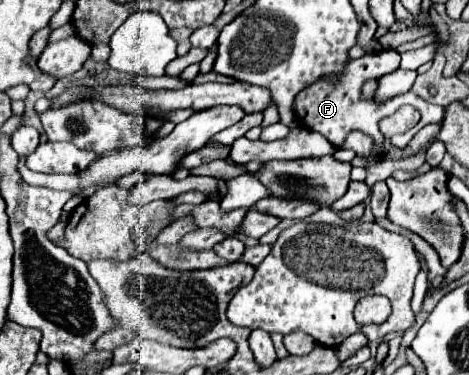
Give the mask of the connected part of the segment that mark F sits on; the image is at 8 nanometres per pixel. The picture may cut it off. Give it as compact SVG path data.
M378 50L378 52L364 54L364 56L358 58L358 60L350 60L348 66L346 66L346 70L344 70L344 74L342 74L342 78L340 78L342 82L332 84L332 82L320 80L320 82L304 88L304 90L294 98L294 102L292 102L292 112L294 112L294 116L298 118L300 126L306 126L308 130L320 132L320 134L322 134L330 144L334 144L336 148L342 148L346 136L348 136L350 132L354 132L354 130L368 134L368 136L372 138L372 142L374 142L374 150L372 150L372 154L366 156L366 158L380 158L380 156L384 154L384 146L382 146L382 144L384 144L384 138L382 138L382 132L378 130L378 122L380 122L384 116L394 114L400 106L410 104L410 106L414 106L416 110L420 110L420 114L422 114L420 122L418 122L412 130L408 130L408 132L404 132L404 134L396 134L396 136L390 138L390 144L392 144L394 148L406 148L408 142L412 140L412 136L414 136L420 128L424 128L426 124L432 124L432 122L442 122L442 118L444 118L444 108L442 108L442 106L436 106L436 104L430 104L430 102L426 102L426 100L422 100L422 98L418 98L414 92L398 94L398 96L394 96L394 98L390 98L390 100L386 100L386 102L382 102L382 104L376 102L374 98L362 98L362 82L366 82L366 80L380 80L382 76L398 70L398 66L400 66L400 54L398 54L396 50Z

